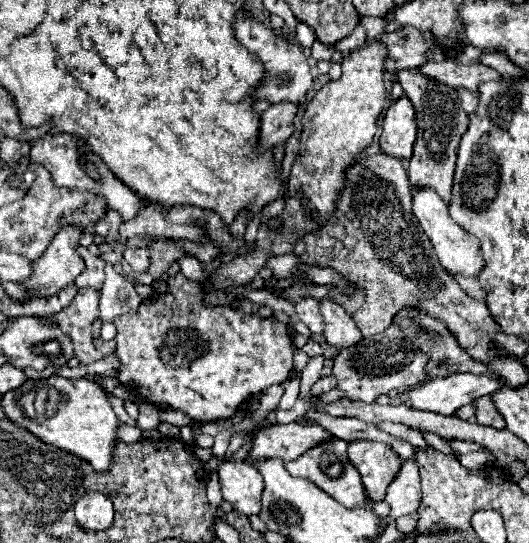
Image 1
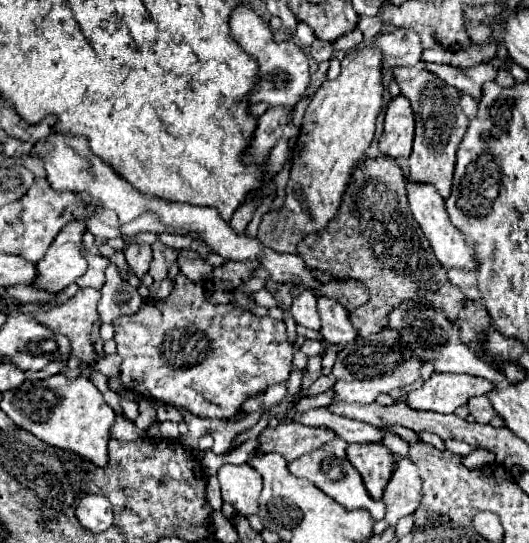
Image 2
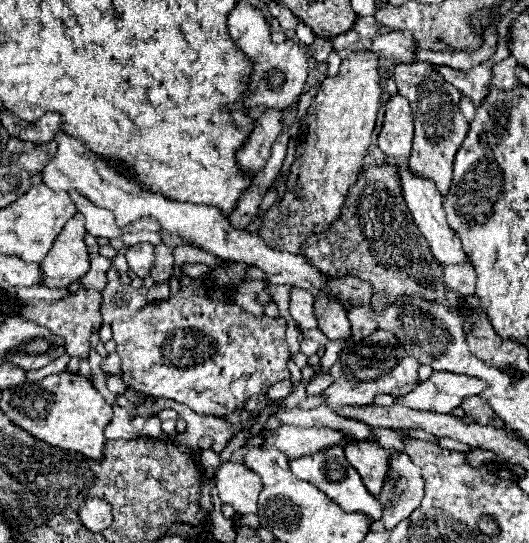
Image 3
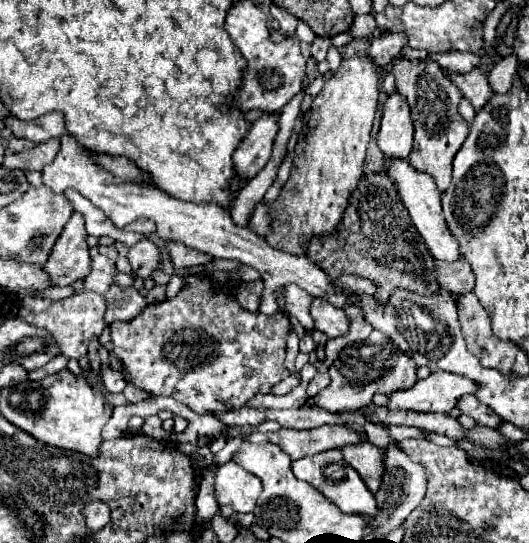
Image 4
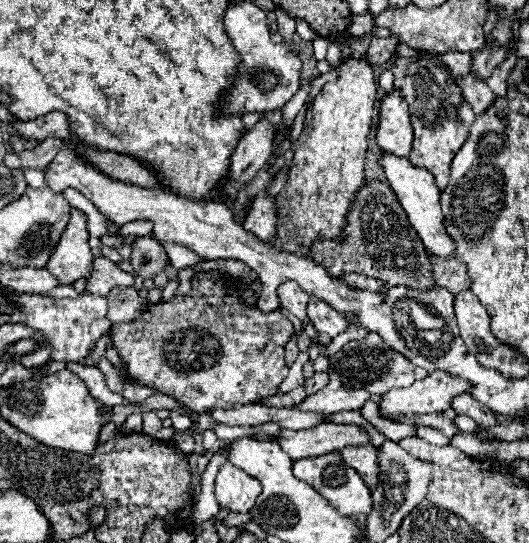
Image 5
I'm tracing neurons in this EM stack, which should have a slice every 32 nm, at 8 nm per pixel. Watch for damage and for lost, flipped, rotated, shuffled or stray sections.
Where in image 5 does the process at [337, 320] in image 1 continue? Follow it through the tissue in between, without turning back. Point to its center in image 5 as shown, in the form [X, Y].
[328, 322]

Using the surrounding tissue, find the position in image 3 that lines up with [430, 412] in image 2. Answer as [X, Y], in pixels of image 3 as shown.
[430, 412]

